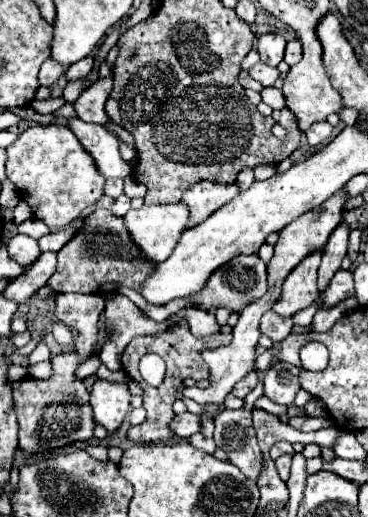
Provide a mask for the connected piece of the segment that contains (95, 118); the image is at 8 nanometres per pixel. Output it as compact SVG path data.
M107 76L105 80L97 80L91 88L83 90L75 102L77 116L83 122L105 126L109 122L109 118L105 114L105 102L107 102L111 88L113 88L113 76Z

